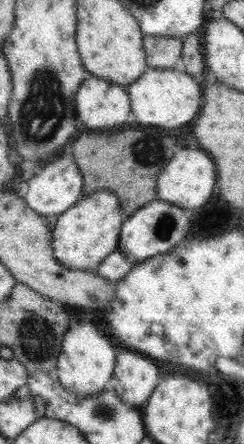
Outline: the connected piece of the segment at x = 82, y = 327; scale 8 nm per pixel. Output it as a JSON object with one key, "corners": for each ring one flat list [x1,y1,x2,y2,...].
{"corners":[[80,320,64,334,60,355,57,355,58,381,75,395,96,395,108,388,119,352,94,323]]}

